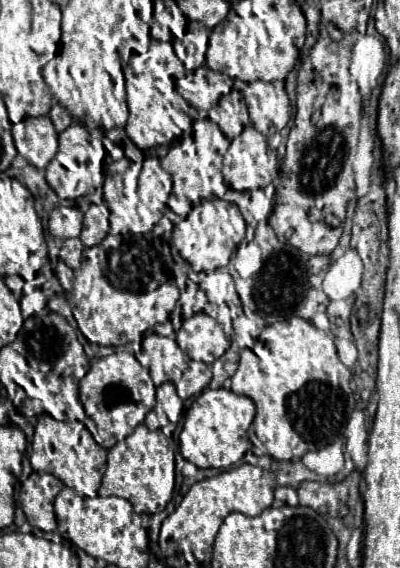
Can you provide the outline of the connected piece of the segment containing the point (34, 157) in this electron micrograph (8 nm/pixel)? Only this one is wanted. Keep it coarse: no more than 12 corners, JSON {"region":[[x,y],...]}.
{"region":[[48,116],[28,118],[28,162],[46,168],[58,152]]}

